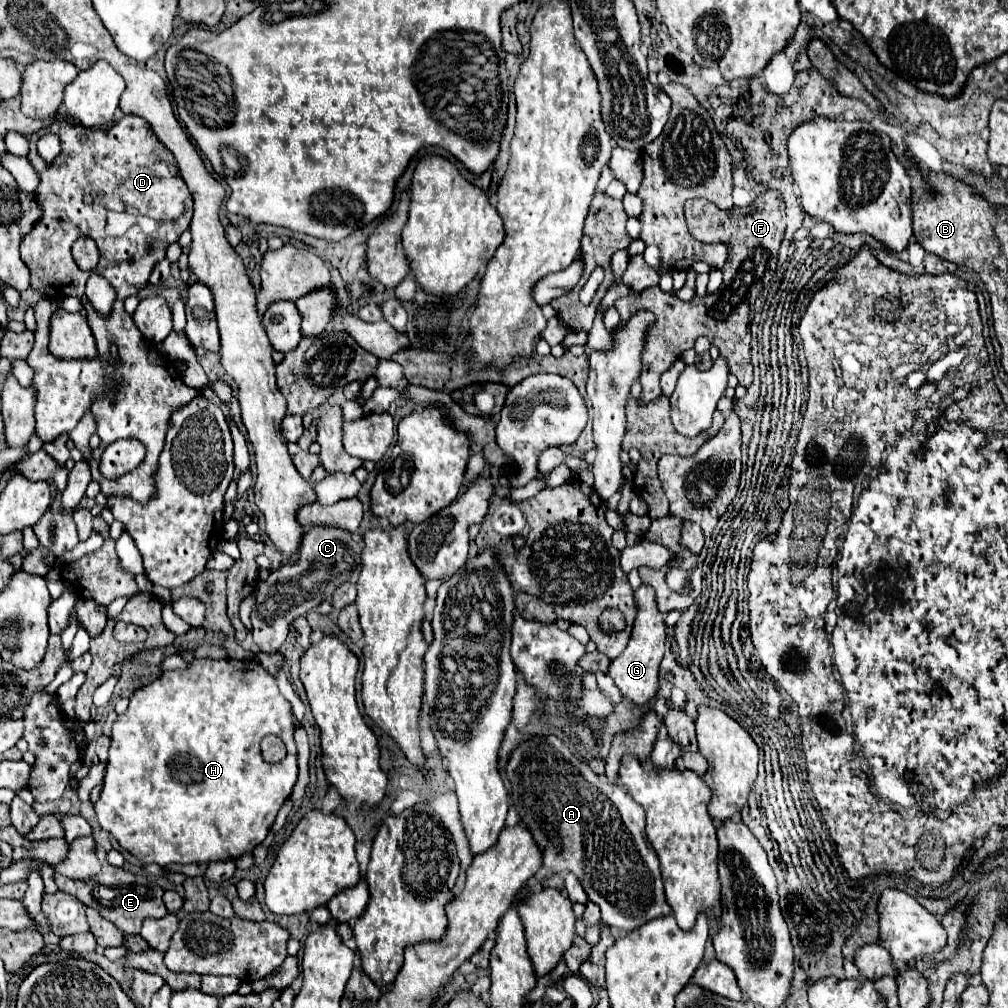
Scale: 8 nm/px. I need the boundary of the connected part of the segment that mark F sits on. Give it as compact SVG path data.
M767 190L759 194L749 206L731 210L719 210L715 204L707 200L687 200L685 206L685 220L689 232L699 240L713 240L713 242L725 242L729 248L729 258L723 272L723 284L715 294L707 296L693 296L693 300L683 302L677 296L663 292L659 286L645 288L639 294L619 298L615 302L615 308L623 320L629 320L635 312L647 310L655 314L655 322L649 326L643 346L643 370L639 374L639 382L643 386L643 392L639 396L639 404L649 404L657 396L661 396L659 378L661 374L689 348L693 348L695 340L699 336L707 336L713 346L719 348L723 358L729 364L731 374L739 378L739 386L749 386L753 382L753 366L751 366L751 330L749 330L749 318L751 318L751 306L755 304L757 296L761 294L763 286L771 280L775 266L777 266L777 254L779 244L785 232L785 202L779 190Z

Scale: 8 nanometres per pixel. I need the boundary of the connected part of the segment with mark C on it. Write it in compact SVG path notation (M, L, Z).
M311 526L305 530L303 534L303 548L299 550L297 562L295 564L285 564L283 568L279 568L277 572L271 572L267 576L267 580L263 580L257 586L257 604L251 612L251 622L253 622L253 640L259 646L261 652L275 652L281 648L281 644L287 640L289 634L289 626L293 624L295 618L305 616L309 610L317 608L323 600L329 600L331 594L335 592L337 586L341 586L343 582L349 580L353 570L359 570L361 566L361 552L363 552L363 542L353 540L353 534L337 528L337 526Z

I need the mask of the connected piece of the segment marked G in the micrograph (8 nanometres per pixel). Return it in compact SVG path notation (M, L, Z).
M643 584L637 592L635 592L635 602L639 608L633 632L631 632L631 640L627 644L627 648L611 662L609 666L609 676L613 678L615 686L619 688L621 696L631 700L637 706L643 706L647 702L651 702L659 690L659 662L663 658L665 652L665 622L663 622L663 614L657 610L657 602L655 602L655 590L651 590L651 586Z

